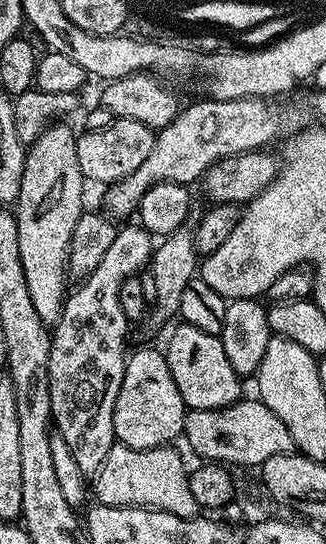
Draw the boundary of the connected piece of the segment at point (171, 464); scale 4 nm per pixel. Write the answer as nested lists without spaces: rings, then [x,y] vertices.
[[[116,442],[109,450],[109,458],[103,464],[103,469],[94,477],[95,500],[114,508],[152,508],[155,512],[172,512],[177,518],[191,519],[200,515],[201,506],[193,498],[189,464],[183,461],[183,456],[175,446],[153,448],[130,448]]]

